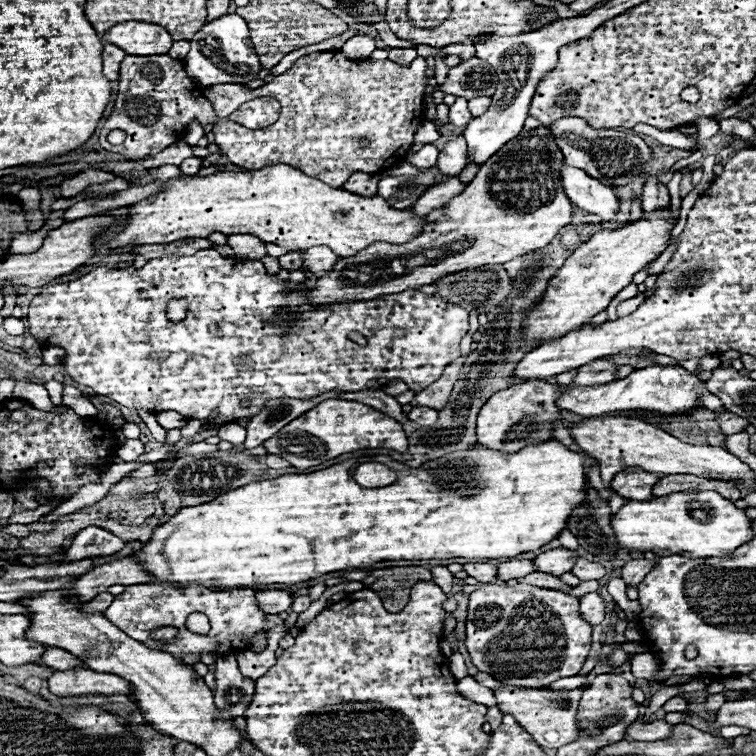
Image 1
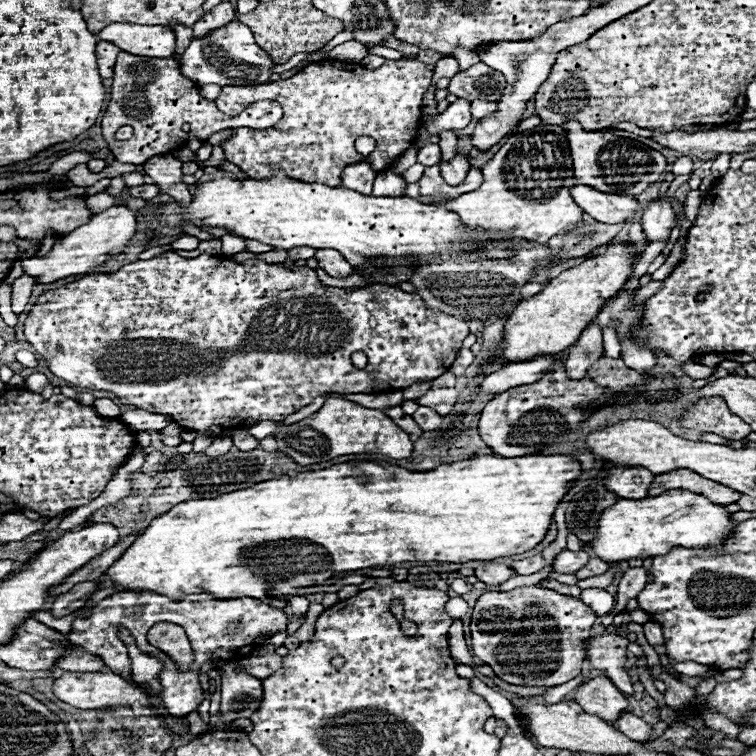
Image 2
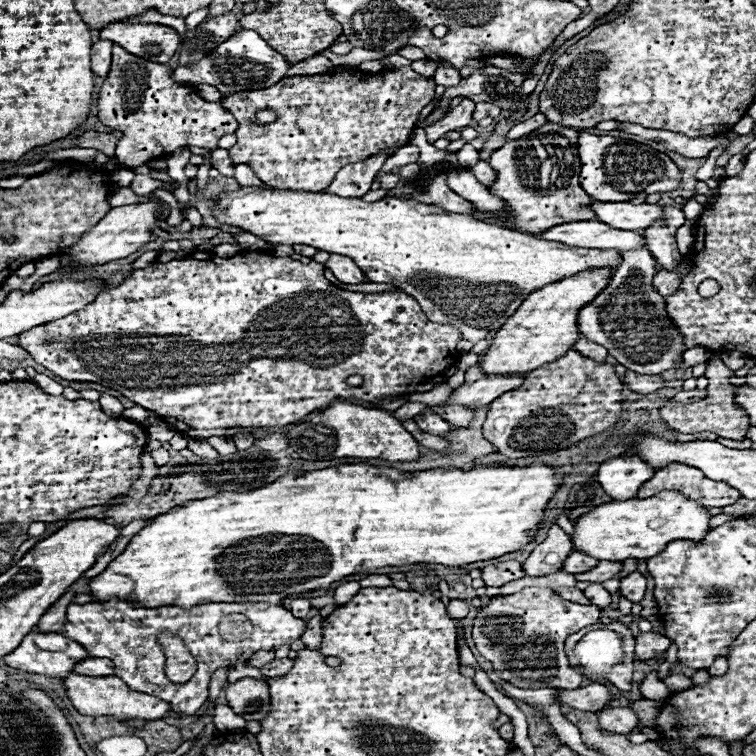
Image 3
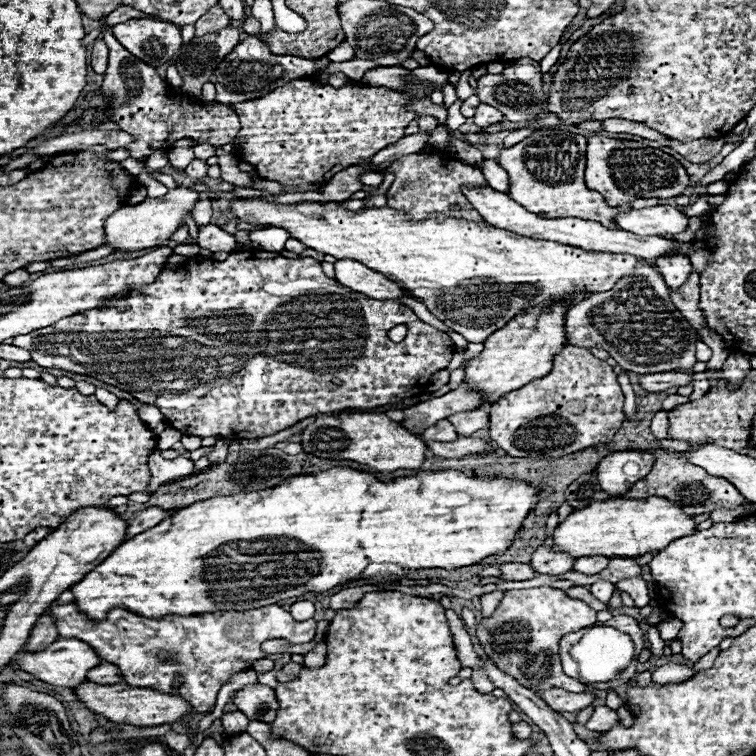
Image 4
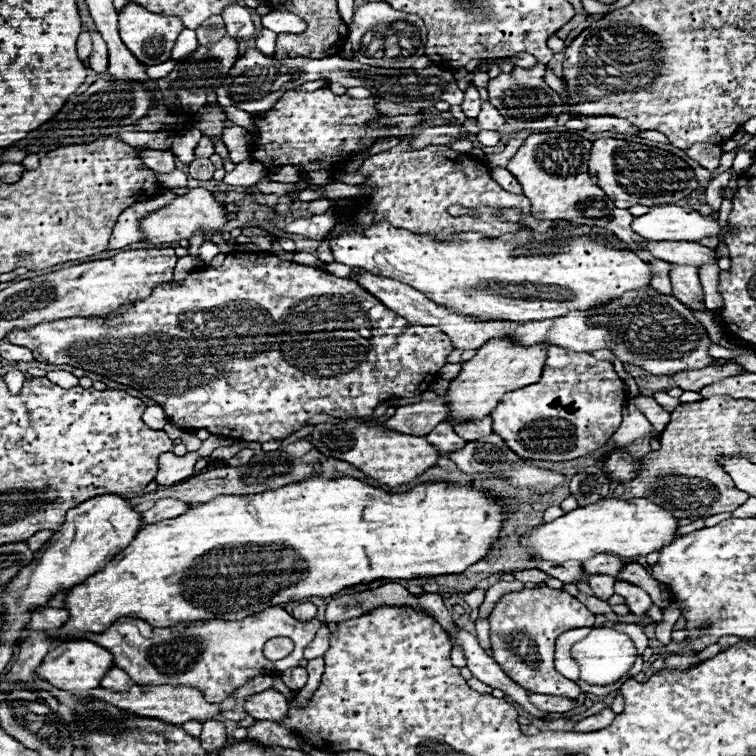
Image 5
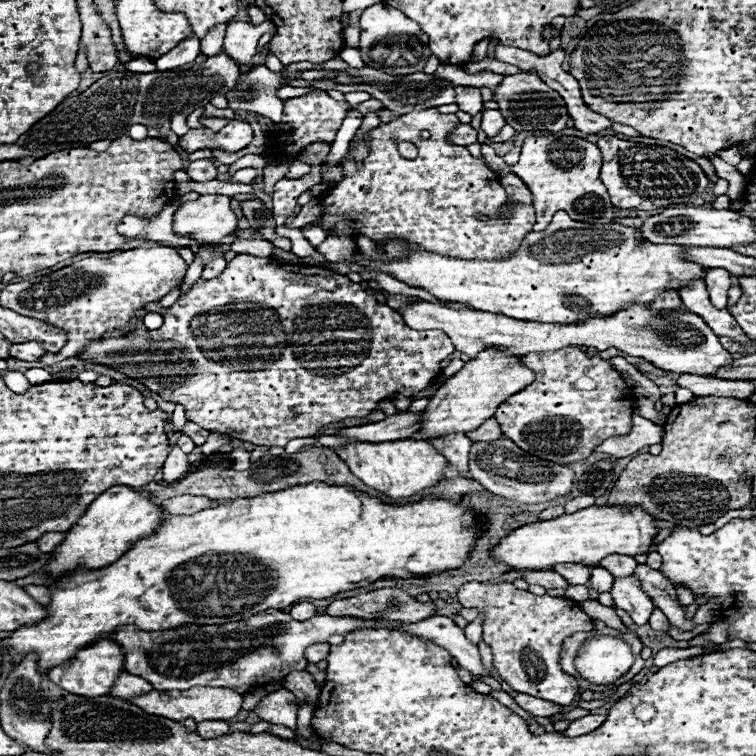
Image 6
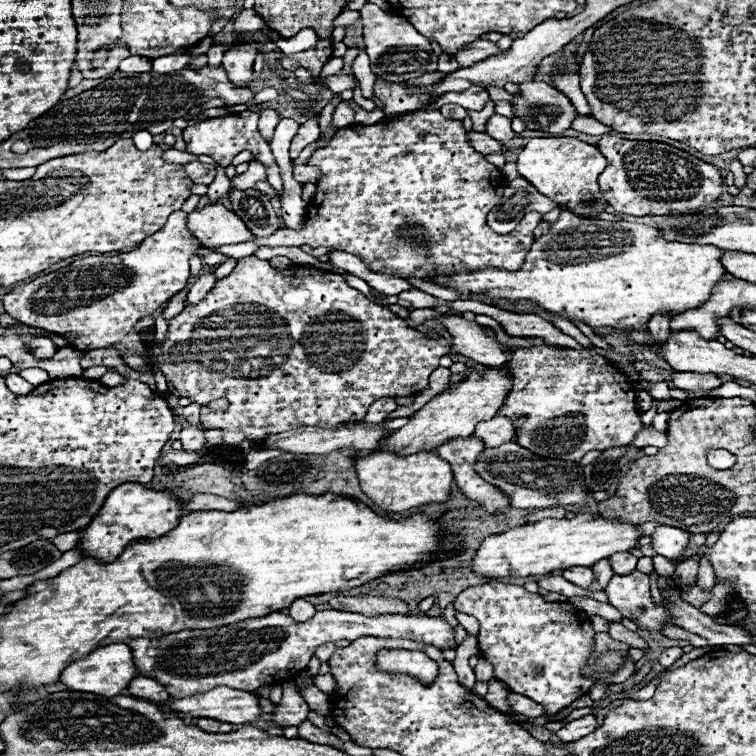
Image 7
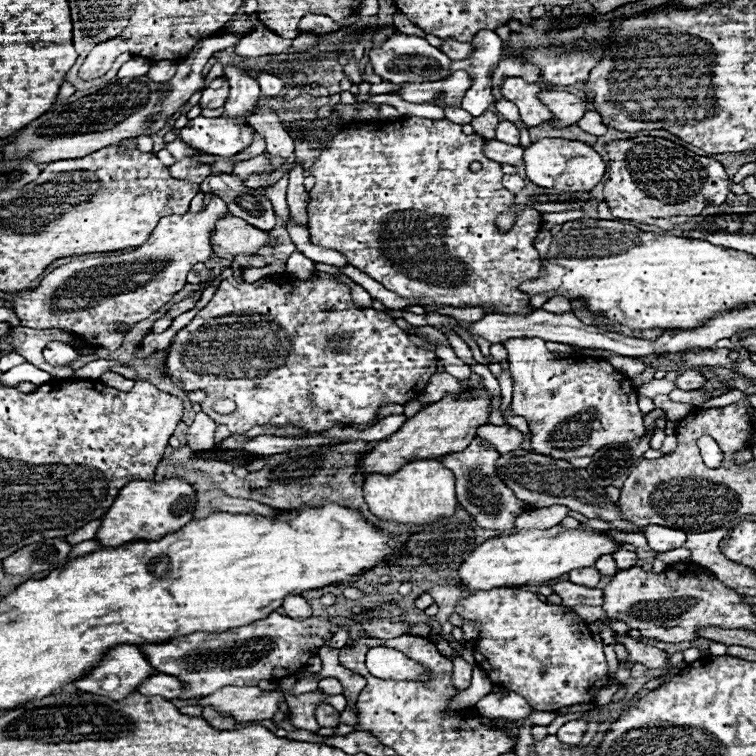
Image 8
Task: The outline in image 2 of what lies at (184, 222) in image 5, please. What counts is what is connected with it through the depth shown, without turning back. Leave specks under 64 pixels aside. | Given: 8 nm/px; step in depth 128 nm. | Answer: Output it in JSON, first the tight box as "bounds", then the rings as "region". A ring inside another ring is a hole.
{"bounds":[20,206,136,284],"region":[[[112,206],[106,212],[94,214],[88,224],[82,224],[76,230],[64,236],[58,236],[52,250],[46,256],[26,258],[20,264],[24,268],[24,274],[36,278],[38,284],[50,284],[50,282],[76,276],[76,274],[88,274],[90,268],[100,266],[102,262],[110,260],[114,254],[122,252],[134,234],[136,234],[134,212],[128,210],[126,206]]]}

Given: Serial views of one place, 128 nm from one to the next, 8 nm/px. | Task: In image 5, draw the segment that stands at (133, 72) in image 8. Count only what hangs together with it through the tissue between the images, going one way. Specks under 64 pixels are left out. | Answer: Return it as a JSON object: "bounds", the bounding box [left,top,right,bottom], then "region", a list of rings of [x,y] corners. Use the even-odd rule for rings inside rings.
{"bounds":[146,60,176,80],"region":[[[168,60],[166,64],[158,64],[158,66],[154,66],[154,68],[146,68],[146,72],[148,72],[148,76],[150,76],[152,80],[158,80],[158,78],[168,76],[174,66],[176,66],[176,62],[174,62],[174,60]]]}

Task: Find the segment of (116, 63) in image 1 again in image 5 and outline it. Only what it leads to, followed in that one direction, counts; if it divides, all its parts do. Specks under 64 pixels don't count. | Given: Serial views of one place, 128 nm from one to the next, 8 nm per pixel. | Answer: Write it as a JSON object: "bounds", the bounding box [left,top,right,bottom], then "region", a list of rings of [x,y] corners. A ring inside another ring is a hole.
{"bounds":[90,32,108,72],"region":[[[90,32],[92,40],[94,40],[94,50],[90,54],[90,68],[94,72],[106,72],[108,68],[108,50],[106,50],[106,42],[102,40],[102,36],[98,32]]]}

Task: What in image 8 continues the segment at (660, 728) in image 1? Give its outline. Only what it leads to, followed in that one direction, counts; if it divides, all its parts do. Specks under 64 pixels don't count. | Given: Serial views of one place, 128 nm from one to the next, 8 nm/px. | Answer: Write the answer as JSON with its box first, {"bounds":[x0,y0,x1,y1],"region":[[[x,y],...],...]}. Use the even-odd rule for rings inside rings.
{"bounds":[556,720,588,746],"region":[[[572,720],[572,722],[566,722],[556,732],[556,736],[558,736],[560,742],[564,742],[568,746],[576,746],[582,740],[582,736],[584,736],[586,730],[588,730],[588,722],[586,720]]]}

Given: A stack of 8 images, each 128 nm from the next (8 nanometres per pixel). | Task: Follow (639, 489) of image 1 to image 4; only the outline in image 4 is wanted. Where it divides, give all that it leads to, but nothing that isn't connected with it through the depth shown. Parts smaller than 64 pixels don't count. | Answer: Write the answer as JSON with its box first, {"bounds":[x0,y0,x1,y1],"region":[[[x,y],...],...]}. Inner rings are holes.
{"bounds":[596,452,654,496],"region":[[[612,452],[610,456],[602,458],[596,468],[596,478],[602,490],[610,492],[610,496],[622,496],[630,490],[632,484],[646,478],[654,466],[652,452]]]}

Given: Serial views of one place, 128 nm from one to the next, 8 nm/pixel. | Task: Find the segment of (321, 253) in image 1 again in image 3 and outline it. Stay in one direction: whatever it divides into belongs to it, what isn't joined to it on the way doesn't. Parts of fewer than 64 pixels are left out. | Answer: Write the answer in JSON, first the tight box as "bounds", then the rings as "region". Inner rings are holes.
{"bounds":[324,256,364,284],"region":[[[330,256],[324,266],[344,284],[364,282],[364,272],[348,256]]]}

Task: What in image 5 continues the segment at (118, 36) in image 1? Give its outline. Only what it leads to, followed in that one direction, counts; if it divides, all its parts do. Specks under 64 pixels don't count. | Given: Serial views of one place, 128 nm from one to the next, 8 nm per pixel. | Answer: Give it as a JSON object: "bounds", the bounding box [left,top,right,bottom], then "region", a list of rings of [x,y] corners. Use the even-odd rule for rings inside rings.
{"bounds":[118,2,184,66],"region":[[[130,2],[120,14],[118,14],[118,28],[120,28],[120,38],[128,46],[128,50],[144,64],[144,66],[156,66],[166,60],[170,60],[170,50],[176,44],[178,34],[184,30],[182,22],[174,16],[160,16],[146,12],[142,6]]]}

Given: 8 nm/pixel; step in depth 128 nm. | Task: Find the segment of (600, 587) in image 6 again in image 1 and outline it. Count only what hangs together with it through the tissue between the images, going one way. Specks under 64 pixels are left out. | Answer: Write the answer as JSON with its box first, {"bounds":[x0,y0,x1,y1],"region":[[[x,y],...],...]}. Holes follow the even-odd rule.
{"bounds":[580,592,606,626],"region":[[[590,592],[590,594],[584,594],[584,596],[580,598],[580,616],[582,616],[590,626],[598,626],[598,624],[604,620],[604,610],[606,610],[606,604],[604,604],[604,600],[600,598],[600,594]]]}

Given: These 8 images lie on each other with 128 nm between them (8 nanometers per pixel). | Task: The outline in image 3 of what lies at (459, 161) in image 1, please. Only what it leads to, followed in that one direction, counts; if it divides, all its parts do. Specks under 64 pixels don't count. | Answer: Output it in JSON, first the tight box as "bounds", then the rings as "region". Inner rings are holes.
{"bounds":[448,168,504,214],"region":[[[452,168],[452,172],[448,174],[448,186],[458,196],[466,198],[468,202],[472,202],[482,212],[494,212],[494,214],[504,212],[502,200],[492,196],[488,192],[488,188],[484,184],[480,184],[474,178],[474,174],[470,170],[466,170],[466,168]]]}

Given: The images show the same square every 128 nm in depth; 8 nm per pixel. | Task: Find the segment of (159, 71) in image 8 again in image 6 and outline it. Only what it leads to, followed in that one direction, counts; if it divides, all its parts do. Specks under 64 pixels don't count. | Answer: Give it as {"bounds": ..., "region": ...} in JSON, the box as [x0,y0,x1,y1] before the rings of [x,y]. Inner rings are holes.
{"bounds":[156,36,200,72],"region":[[[196,36],[192,38],[186,38],[182,40],[182,44],[178,44],[176,48],[172,48],[166,56],[158,58],[156,60],[156,68],[160,72],[166,72],[166,70],[172,70],[172,68],[178,68],[182,64],[188,64],[188,62],[194,62],[194,58],[200,54],[200,40]]]}

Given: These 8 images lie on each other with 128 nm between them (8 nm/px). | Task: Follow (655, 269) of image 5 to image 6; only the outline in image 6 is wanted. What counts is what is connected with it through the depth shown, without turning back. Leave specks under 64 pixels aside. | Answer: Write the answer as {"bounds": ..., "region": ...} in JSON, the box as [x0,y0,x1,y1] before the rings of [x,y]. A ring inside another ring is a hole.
{"bounds":[510,134,682,310],"region":[[[564,134],[528,136],[522,144],[520,160],[518,164],[510,166],[510,172],[516,174],[532,192],[532,204],[536,212],[533,231],[544,230],[558,210],[568,212],[568,216],[578,222],[614,224],[618,214],[610,204],[610,196],[598,176],[600,166],[600,150],[588,140]],[[666,290],[662,292],[654,302],[652,302],[652,308],[654,310],[670,310],[670,308],[682,308],[682,302],[680,302],[680,296],[678,292],[674,290]]]}

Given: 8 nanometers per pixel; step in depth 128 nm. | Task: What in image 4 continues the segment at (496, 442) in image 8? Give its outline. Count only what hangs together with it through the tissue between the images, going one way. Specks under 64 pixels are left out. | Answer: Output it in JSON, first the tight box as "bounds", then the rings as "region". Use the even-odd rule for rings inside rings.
{"bounds":[448,408,488,436],"region":[[[480,408],[474,412],[456,412],[454,416],[448,416],[448,420],[454,424],[460,436],[472,436],[478,430],[488,428],[488,412]]]}

